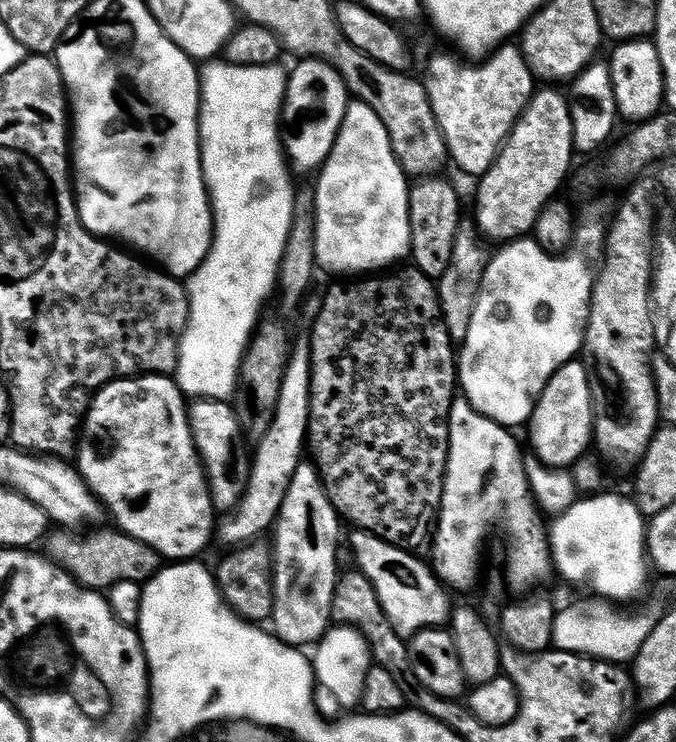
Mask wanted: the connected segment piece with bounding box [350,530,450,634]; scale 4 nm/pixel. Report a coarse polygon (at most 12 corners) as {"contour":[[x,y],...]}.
{"contour":[[367,530],[355,563],[401,634],[447,625],[445,585],[415,551]]}

